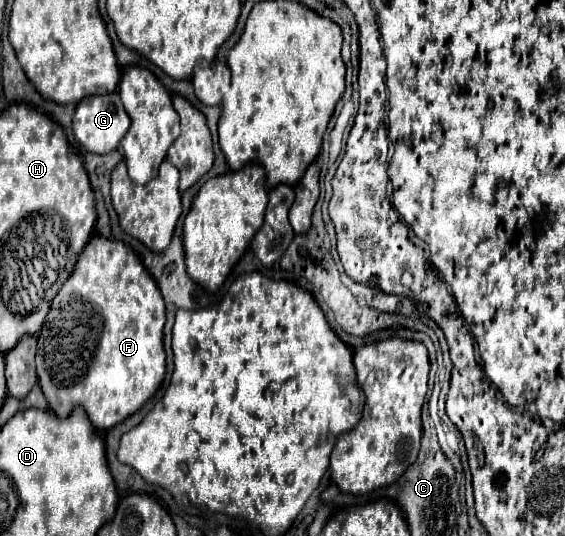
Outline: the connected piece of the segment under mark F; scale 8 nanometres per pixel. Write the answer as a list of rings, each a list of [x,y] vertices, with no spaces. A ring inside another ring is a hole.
[[[93,235],[87,249],[79,255],[71,277],[51,303],[47,321],[39,331],[35,363],[49,409],[59,417],[67,417],[75,405],[81,405],[99,431],[107,431],[133,415],[165,379],[163,325],[163,297],[141,259],[123,241]]]

